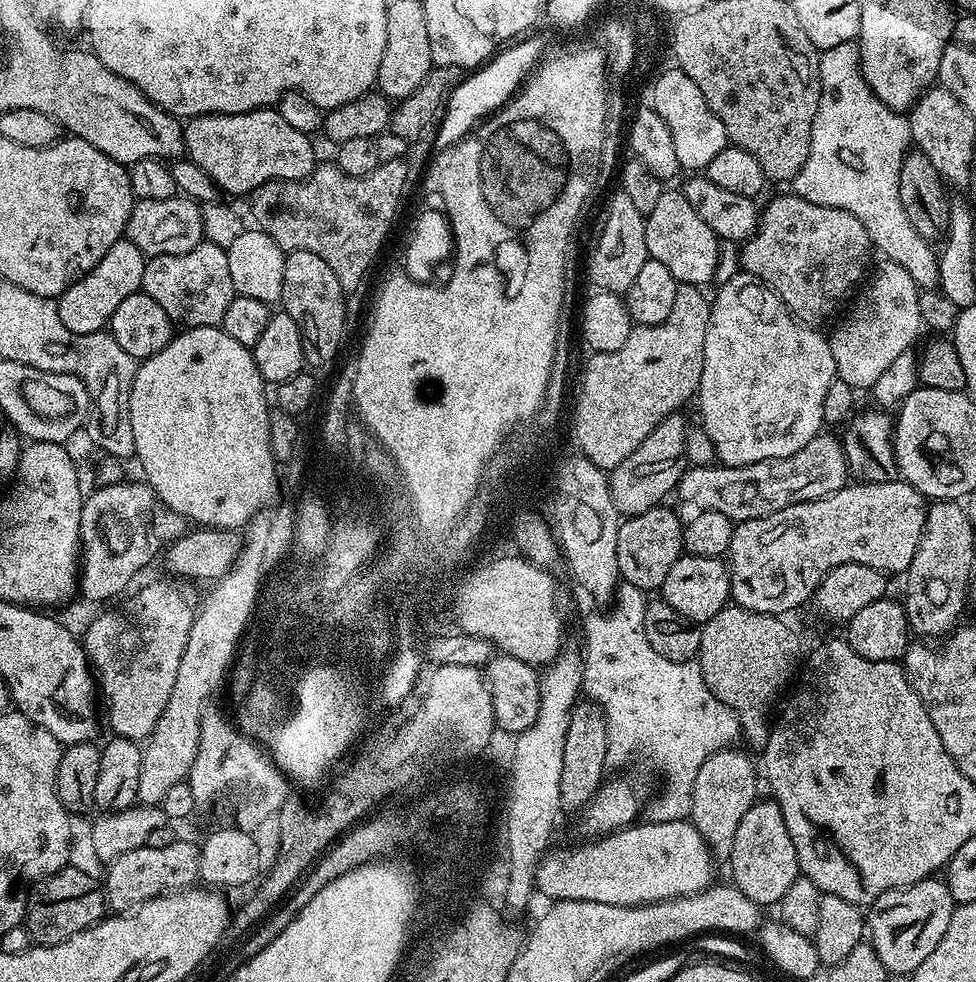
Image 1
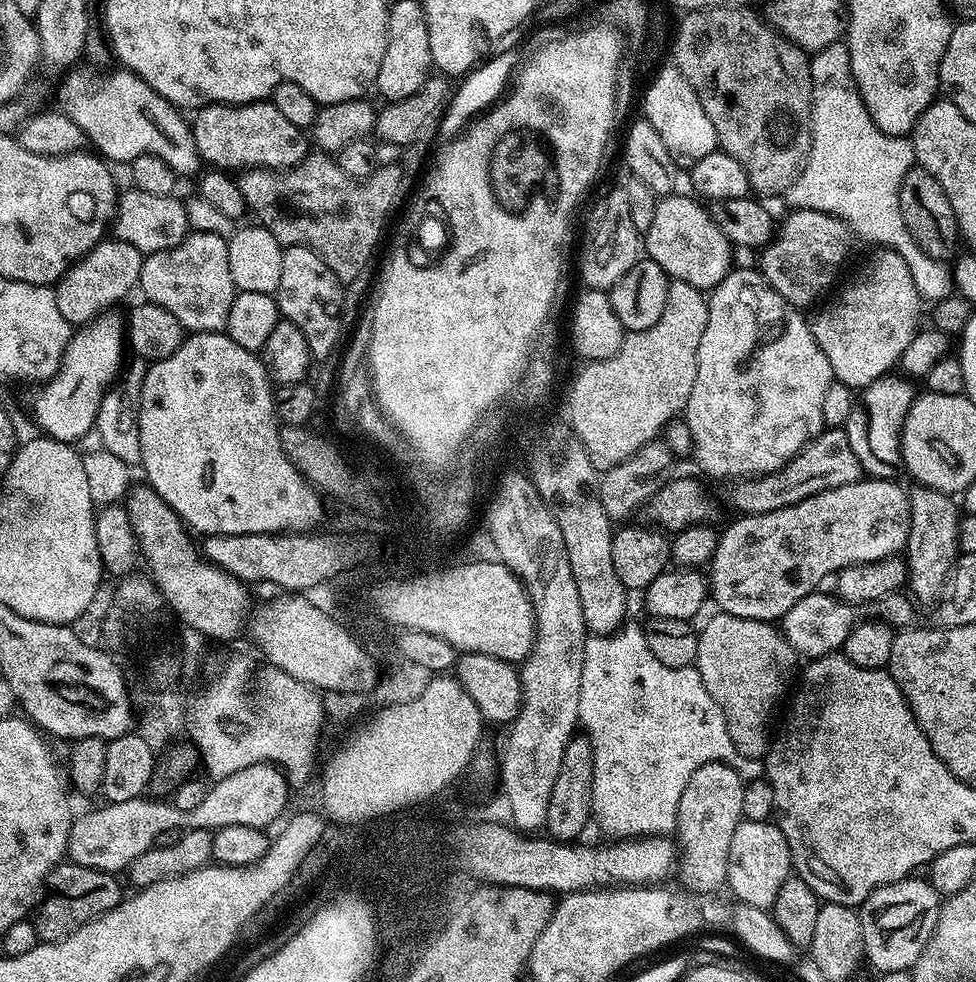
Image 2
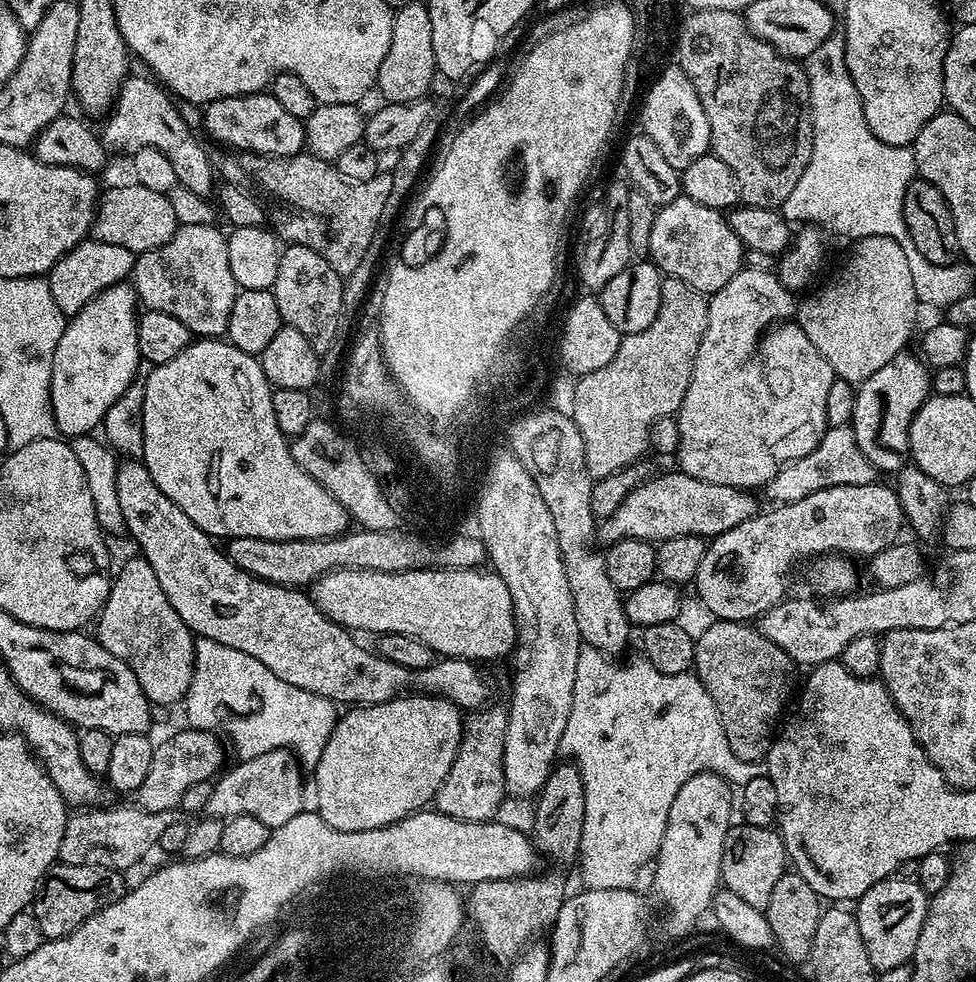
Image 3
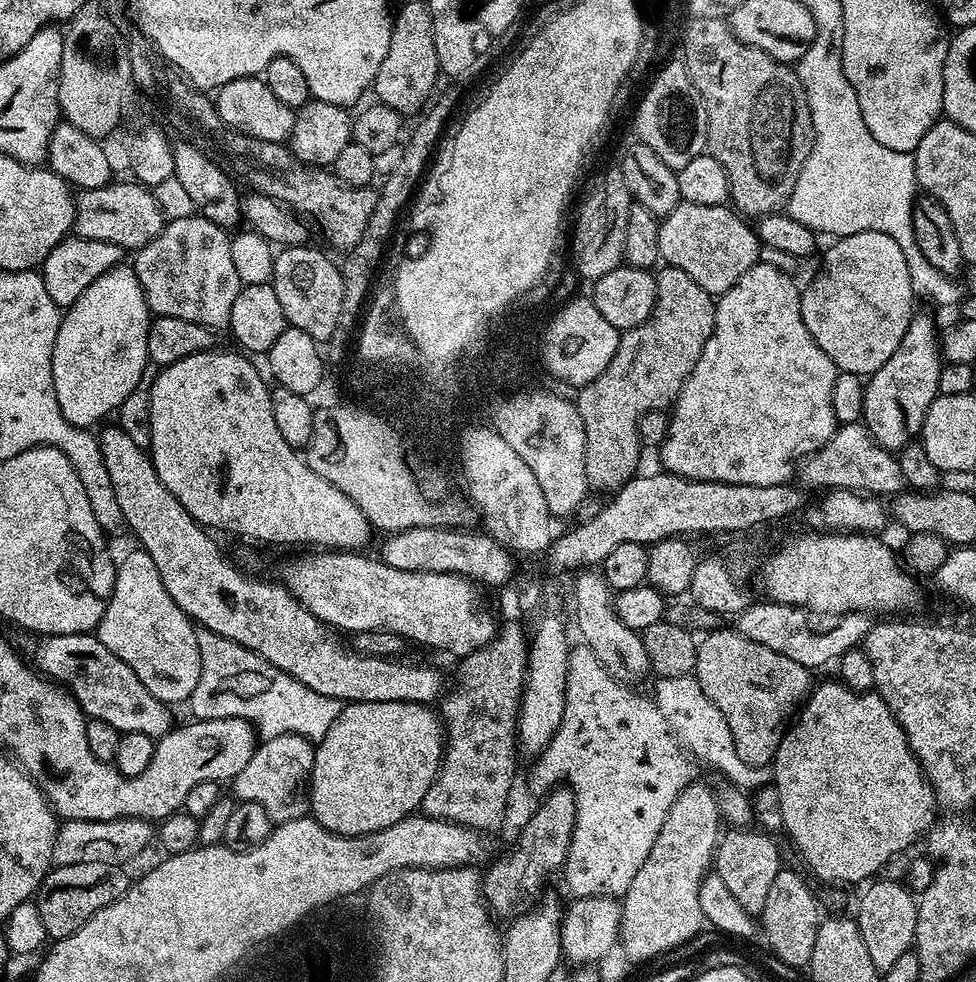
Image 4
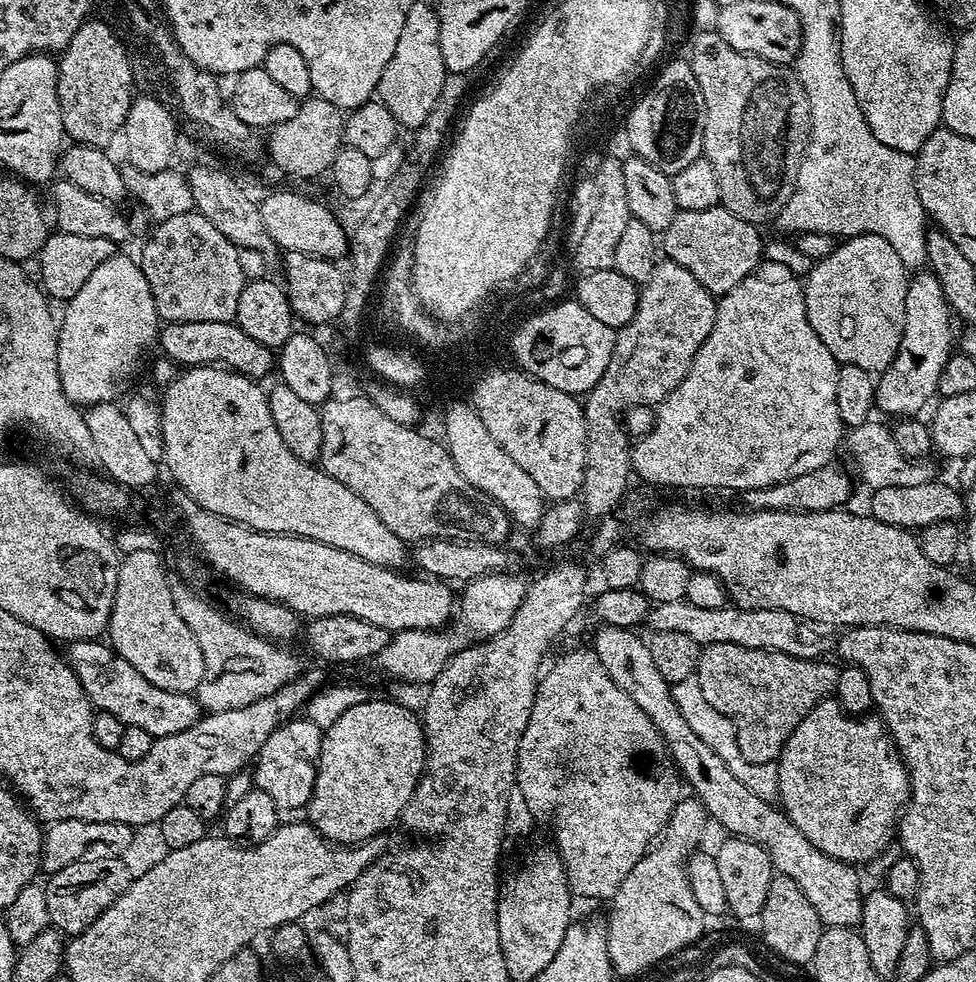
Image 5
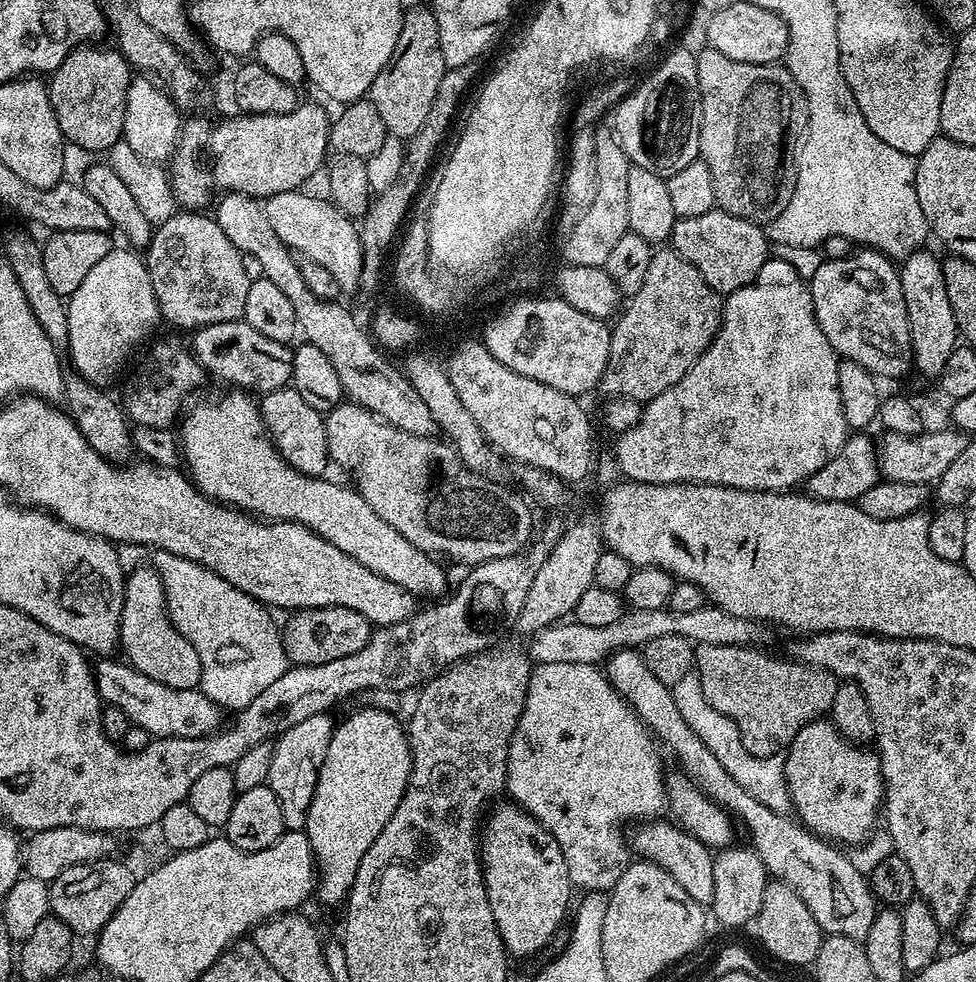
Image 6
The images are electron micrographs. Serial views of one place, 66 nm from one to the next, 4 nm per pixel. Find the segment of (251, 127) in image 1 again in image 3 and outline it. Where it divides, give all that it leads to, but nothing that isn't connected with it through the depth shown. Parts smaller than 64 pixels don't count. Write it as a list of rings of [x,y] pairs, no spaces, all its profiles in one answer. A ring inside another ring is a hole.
[[[268,90],[218,98],[203,105],[202,128],[220,143],[217,145],[238,152],[257,152],[263,156],[296,156],[306,148],[304,121],[287,112],[278,98],[274,98]]]

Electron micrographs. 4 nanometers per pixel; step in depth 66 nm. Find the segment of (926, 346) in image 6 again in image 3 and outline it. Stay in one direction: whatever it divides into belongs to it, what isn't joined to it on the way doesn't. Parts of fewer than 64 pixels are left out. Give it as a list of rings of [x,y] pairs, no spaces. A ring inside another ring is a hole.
[[[905,350],[894,354],[894,358],[890,358],[882,370],[874,370],[874,374],[860,381],[856,388],[850,427],[858,442],[858,450],[866,454],[880,474],[895,474],[909,463],[908,435],[912,419],[932,392],[930,369],[915,351],[912,352]]]

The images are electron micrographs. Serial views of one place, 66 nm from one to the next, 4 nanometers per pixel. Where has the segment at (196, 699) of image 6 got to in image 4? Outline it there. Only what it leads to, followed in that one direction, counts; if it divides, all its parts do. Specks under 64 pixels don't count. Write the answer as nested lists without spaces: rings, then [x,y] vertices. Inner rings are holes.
[[[62,634],[61,636],[44,636],[41,644],[36,648],[36,660],[34,664],[47,679],[65,687],[71,692],[72,697],[80,704],[85,717],[101,719],[108,722],[123,734],[137,732],[138,734],[150,735],[153,738],[165,736],[174,727],[172,721],[173,709],[169,705],[150,694],[149,690],[138,680],[136,674],[125,662],[110,652],[99,641],[96,634]]]

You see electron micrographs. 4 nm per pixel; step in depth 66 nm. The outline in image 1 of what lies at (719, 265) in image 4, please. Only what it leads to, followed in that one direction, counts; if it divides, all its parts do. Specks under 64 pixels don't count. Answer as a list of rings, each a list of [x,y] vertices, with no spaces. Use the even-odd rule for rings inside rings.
[[[666,190],[658,198],[658,203],[654,205],[654,210],[646,217],[646,250],[651,259],[662,262],[670,274],[674,274],[677,284],[694,284],[705,286],[711,280],[717,279],[716,267],[720,261],[721,241],[698,218],[690,202],[686,202],[683,191]]]

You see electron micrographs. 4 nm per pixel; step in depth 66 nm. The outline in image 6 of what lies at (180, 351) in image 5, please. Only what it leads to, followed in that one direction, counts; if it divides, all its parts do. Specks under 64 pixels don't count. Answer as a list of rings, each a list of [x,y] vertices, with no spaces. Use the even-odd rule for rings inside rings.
[[[243,318],[230,322],[214,322],[191,333],[190,347],[205,373],[229,380],[229,385],[252,394],[273,392],[285,387],[292,378],[293,349],[258,334]]]

